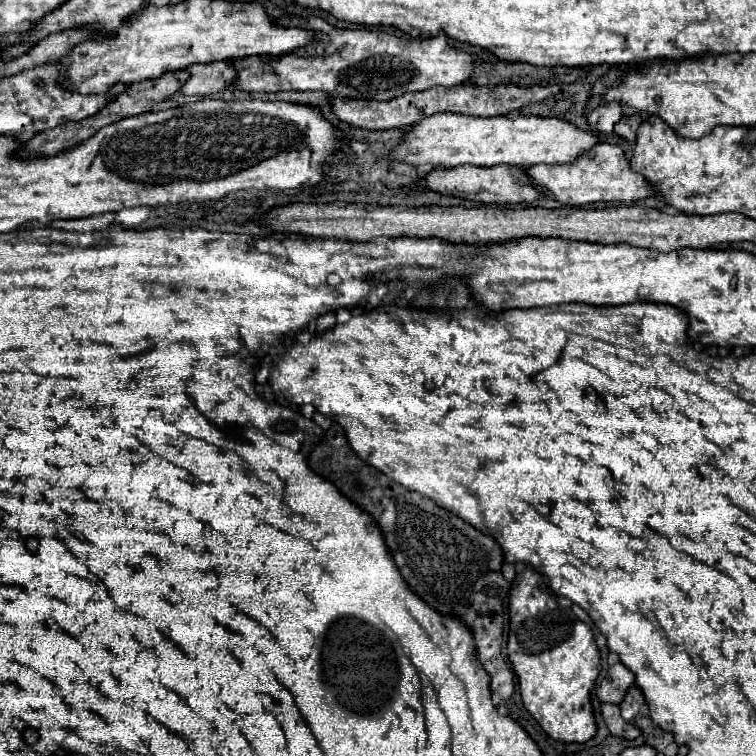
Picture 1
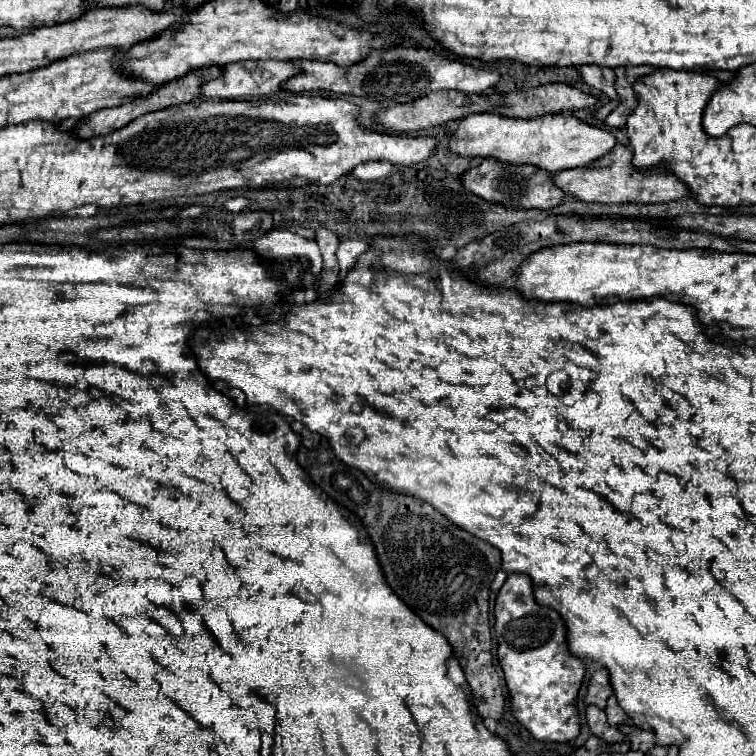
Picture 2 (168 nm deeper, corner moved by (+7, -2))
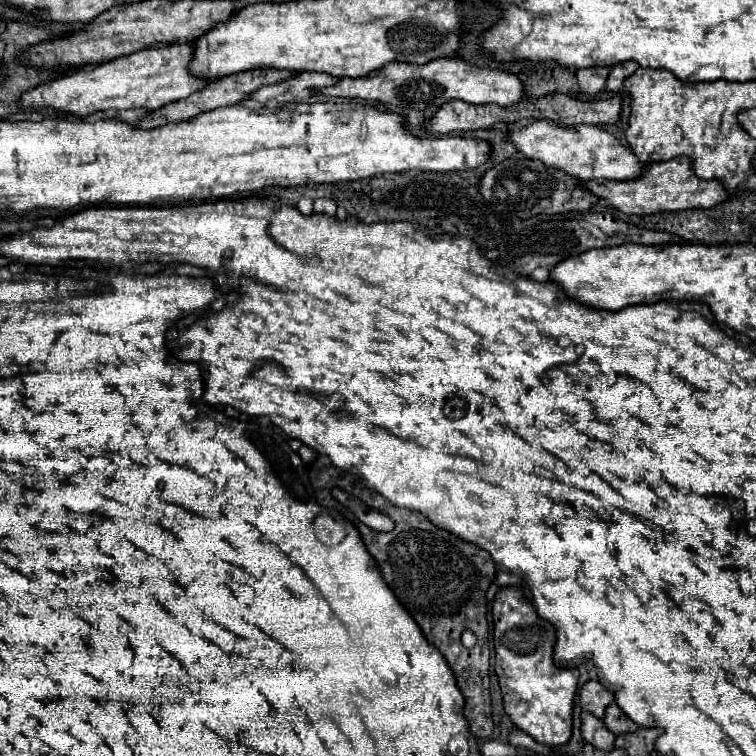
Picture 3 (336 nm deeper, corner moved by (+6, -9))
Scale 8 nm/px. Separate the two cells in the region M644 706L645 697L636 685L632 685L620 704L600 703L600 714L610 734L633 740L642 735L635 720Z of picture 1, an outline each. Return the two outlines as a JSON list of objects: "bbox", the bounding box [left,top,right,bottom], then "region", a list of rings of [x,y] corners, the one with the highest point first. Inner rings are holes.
[{"bbox":[619,685,646,722],"region":[[[632,685],[620,702],[619,708],[621,716],[625,722],[635,722],[639,717],[639,712],[646,706],[645,697],[636,685]]]},{"bbox":[600,703,642,740],"region":[[[600,703],[600,714],[602,721],[605,721],[606,729],[609,729],[613,736],[621,739],[633,740],[642,735],[637,722],[625,722],[620,713],[619,705]]]}]

